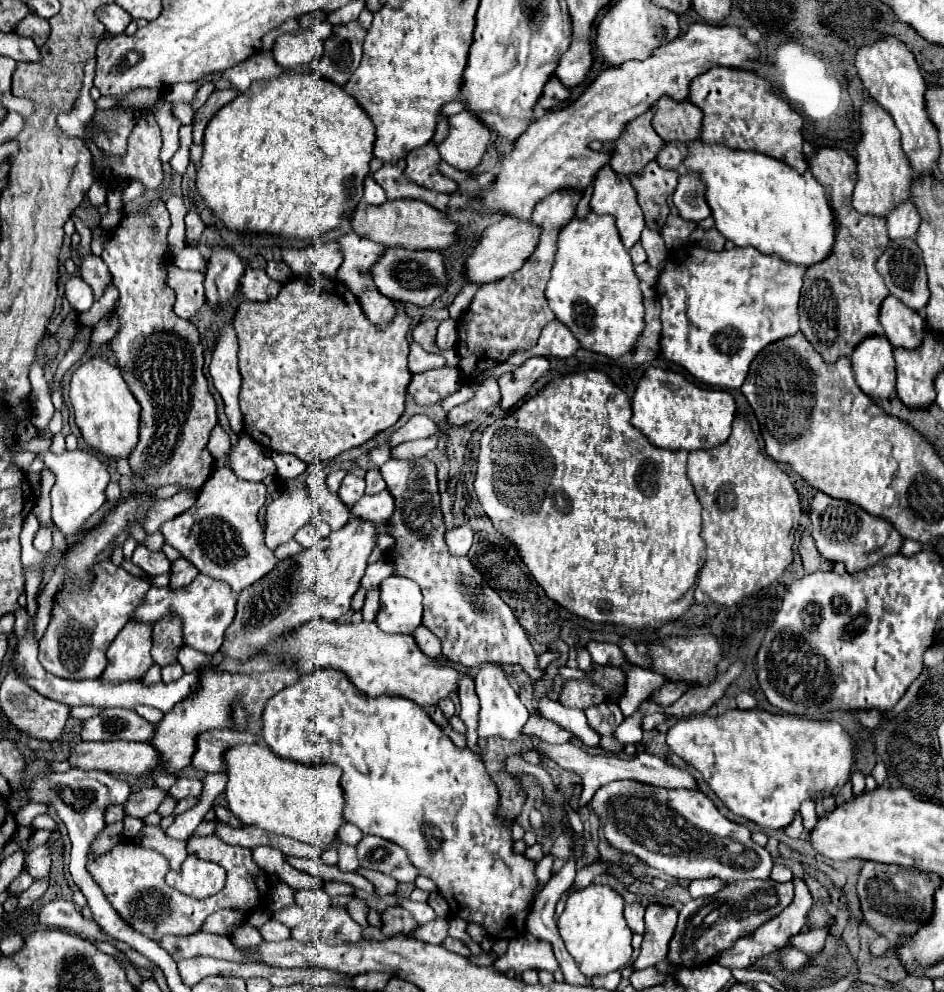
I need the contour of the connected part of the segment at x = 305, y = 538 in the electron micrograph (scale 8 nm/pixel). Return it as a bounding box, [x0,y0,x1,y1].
[294,525,318,547]

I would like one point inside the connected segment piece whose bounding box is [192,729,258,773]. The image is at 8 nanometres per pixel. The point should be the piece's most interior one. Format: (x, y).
(211, 744)

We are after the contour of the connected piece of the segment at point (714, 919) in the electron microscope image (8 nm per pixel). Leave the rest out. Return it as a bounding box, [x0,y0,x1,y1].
[666,879,794,967]

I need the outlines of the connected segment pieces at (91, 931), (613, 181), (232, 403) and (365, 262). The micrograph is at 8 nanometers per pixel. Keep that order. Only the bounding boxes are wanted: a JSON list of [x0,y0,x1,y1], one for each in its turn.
[[40,899,130,951],[590,165,646,249],[210,323,242,433],[336,233,384,295]]

